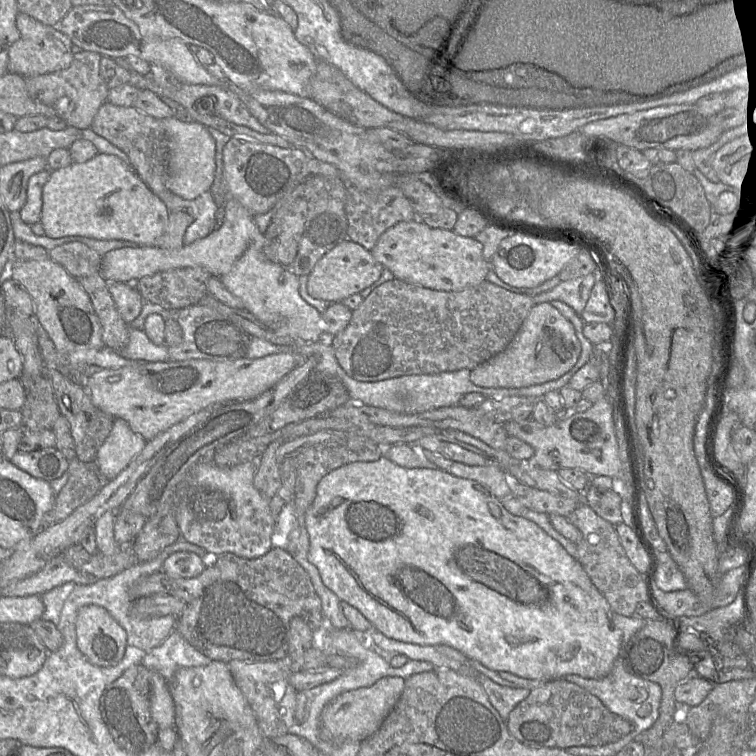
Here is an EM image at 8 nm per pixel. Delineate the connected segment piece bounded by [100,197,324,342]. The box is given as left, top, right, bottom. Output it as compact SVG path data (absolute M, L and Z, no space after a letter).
M228 197L223 204L223 221L208 236L178 249L165 249L157 245L113 249L101 256L100 274L108 282L134 283L140 278L168 270L200 267L221 280L225 287L244 304L244 309L254 315L277 337L317 342L322 339L321 313L307 304L299 293L299 277L288 267L269 261L263 253L264 235L259 232L254 216L237 200Z

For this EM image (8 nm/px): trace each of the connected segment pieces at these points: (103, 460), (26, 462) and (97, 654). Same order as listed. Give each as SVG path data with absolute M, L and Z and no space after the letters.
M115 418L110 434L97 451L94 463L108 481L127 467L146 442L141 435L132 431L125 420Z
M55 447L17 452L10 460L18 469L36 479L52 481L68 471L70 461Z
M93 604L80 608L75 630L77 647L92 664L112 667L123 659L126 631L105 608Z

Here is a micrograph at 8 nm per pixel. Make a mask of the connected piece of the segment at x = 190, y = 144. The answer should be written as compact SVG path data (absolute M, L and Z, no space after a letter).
M174 116L161 121L168 140L166 188L173 194L193 200L210 190L215 175L216 146L209 128L197 121L183 122Z

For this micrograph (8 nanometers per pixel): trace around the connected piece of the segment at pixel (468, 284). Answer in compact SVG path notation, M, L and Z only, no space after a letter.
M418 218L389 228L370 252L396 279L436 291L458 292L474 287L486 280L491 270L483 258L483 245L475 238L431 228Z

